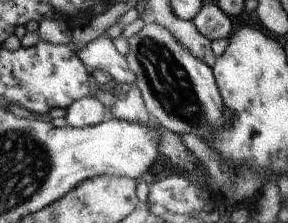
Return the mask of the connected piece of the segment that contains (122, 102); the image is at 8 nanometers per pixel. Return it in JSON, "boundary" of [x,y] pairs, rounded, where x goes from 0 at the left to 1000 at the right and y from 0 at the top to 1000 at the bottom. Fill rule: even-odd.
{"boundary":[[[469,386],[410,413],[375,520],[406,538],[438,538],[438,547],[472,547],[472,556],[524,552],[500,457],[493,457],[486,404]]]}

